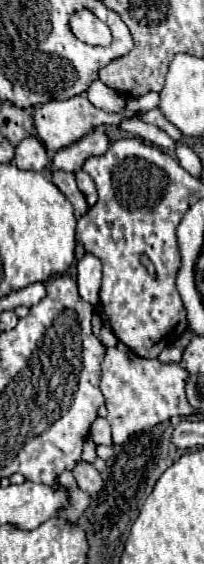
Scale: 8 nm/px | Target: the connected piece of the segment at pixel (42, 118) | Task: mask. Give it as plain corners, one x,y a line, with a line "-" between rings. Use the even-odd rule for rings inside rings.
77,95
65,101
51,101
51,103
43,103
39,107
35,107
35,129
37,129
37,137
43,141
47,151
59,151
65,149
69,145
73,145
75,141
79,141
81,137
85,137
87,133
91,133
93,129
97,129
99,125
119,125
119,113
105,113
101,109
97,109
85,95

